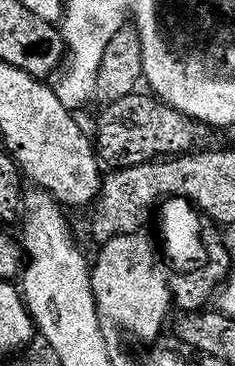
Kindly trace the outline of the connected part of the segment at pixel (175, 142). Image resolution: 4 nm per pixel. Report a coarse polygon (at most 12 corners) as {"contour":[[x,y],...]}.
{"contour":[[143,93],[107,104],[94,146],[109,168],[186,155],[197,120]]}

